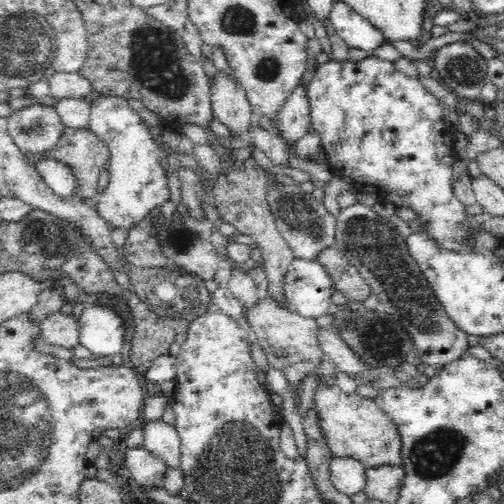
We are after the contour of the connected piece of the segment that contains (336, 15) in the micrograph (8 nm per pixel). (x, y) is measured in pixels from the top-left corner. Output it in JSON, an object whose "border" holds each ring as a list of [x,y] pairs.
{"border":[[[342,2],[333,3],[329,20],[333,23],[335,34],[342,38],[346,46],[366,52],[367,57],[386,44],[386,39],[374,26]]]}

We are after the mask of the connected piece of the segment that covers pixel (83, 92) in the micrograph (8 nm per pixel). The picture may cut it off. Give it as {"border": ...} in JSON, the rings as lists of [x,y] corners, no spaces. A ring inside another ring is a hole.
{"border":[[[55,72],[47,81],[50,87],[49,94],[58,100],[66,98],[85,99],[93,90],[92,83],[79,72]]]}

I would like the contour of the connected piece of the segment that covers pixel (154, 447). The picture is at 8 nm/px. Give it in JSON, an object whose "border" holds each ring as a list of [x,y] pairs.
{"border":[[[141,419],[140,427],[144,432],[143,448],[167,467],[180,469],[181,439],[176,428],[162,419],[156,422],[145,422],[145,419]]]}

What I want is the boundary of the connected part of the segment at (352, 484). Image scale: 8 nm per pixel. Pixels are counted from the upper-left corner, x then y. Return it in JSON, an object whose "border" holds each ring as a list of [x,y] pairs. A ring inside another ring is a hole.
{"border":[[[338,458],[330,460],[330,480],[332,484],[347,497],[364,491],[366,486],[366,469],[354,458]]]}

